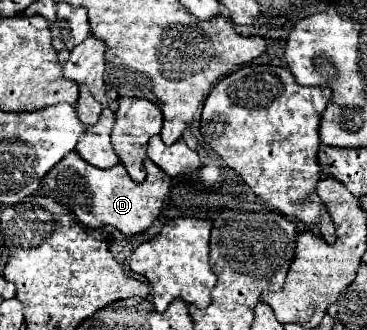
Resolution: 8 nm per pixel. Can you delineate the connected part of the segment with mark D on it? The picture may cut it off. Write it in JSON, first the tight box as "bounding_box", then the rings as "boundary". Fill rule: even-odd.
{"bounding_box":[43,150,171,234],"boundary":[[[73,150],[47,172],[43,184],[49,186],[53,192],[59,192],[59,198],[67,202],[67,208],[77,216],[77,220],[83,226],[87,228],[115,226],[123,234],[137,234],[147,230],[159,216],[171,184],[171,178],[149,158],[144,160],[144,166],[145,182],[137,184],[129,178],[123,164],[117,164],[109,170],[101,170],[91,166],[77,154],[77,150]]]}

